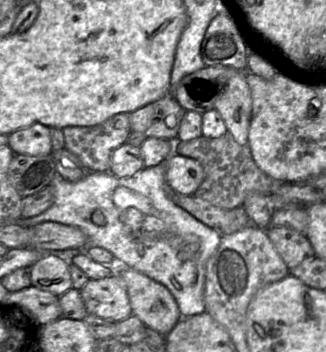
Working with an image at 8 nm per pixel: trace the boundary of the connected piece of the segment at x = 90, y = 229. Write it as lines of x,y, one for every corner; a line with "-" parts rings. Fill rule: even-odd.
166,161
160,163
160,164
156,165
156,166
153,166
153,167
149,167
149,168
144,167
141,171
139,171
135,175
133,175
131,177
127,177
127,178
116,177
113,174
111,174
110,172
86,172
85,175
79,181
76,181
76,182
67,181
67,180
63,179
56,172
56,175
54,176
51,184
49,185
53,189
53,194
54,194
54,202
53,202
53,204
46,211
44,211
43,213
41,213
41,214
39,214
37,216
33,216
33,217
28,218
28,219
22,219
22,224
25,225
25,226
35,226
35,225
37,225
39,223
43,223
43,222
57,222
57,223
60,223
60,224
77,227
85,234
85,236
87,238
87,247
85,248
85,251
86,251
86,249
88,249
90,247
99,247
99,248
106,249
107,251
111,252
111,254
114,256
117,265
119,265
119,268
134,269
134,270
144,274
145,276
149,277
150,279
152,279
152,280
162,284
163,286
165,286
169,290
169,292
172,294
172,296
174,297
174,299
175,299
175,301
176,301
176,303
178,305
178,308
179,308
179,311
180,311
180,314
181,314
182,318
188,318
188,317
192,317
192,316
195,316
195,315
198,315
198,314
202,314
206,310
206,308
205,308
205,300
204,300
204,290
205,290
205,275
206,275
207,261
209,260
209,258
218,249
219,244
221,242
222,235
219,232
217,232
216,230
214,230
214,229
206,226
202,222
200,222
198,219
196,219
194,216
192,216
186,210
180,208
171,199
169,199
169,197
168,197
168,186
166,184
166,178
165,178
165,170
166,170

